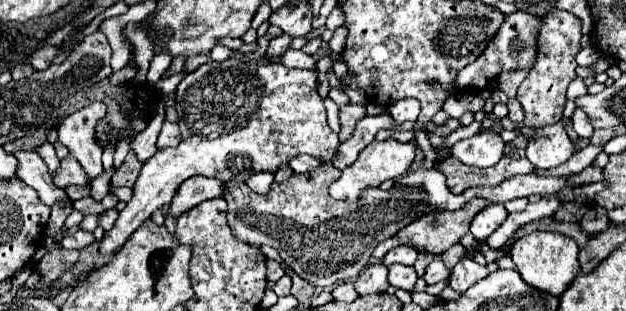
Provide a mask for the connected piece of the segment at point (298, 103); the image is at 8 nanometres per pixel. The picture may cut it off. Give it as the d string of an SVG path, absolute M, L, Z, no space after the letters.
M233 54L223 62L205 62L195 72L183 76L175 90L175 108L179 114L181 142L175 148L157 150L147 162L143 162L141 174L133 188L133 198L119 212L115 226L105 232L99 242L99 254L109 258L123 246L123 242L159 208L171 204L179 186L191 176L209 176L219 178L223 182L247 182L257 172L277 172L279 166L287 166L291 158L299 154L309 154L331 162L339 152L339 136L327 124L327 112L321 96L317 94L317 70L293 70L283 66L281 62L257 62L245 60L241 54Z

